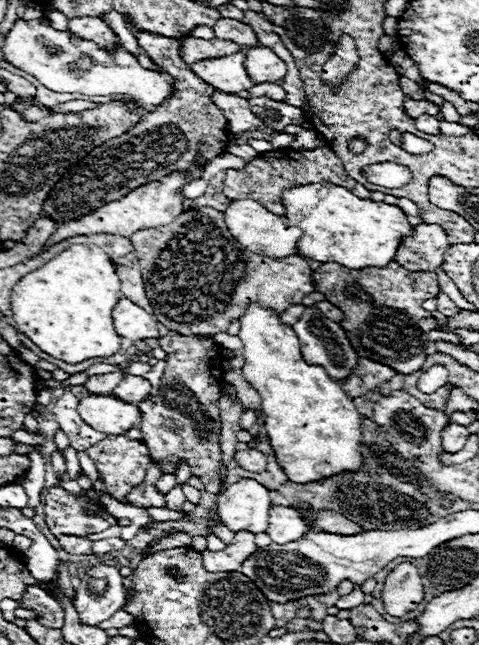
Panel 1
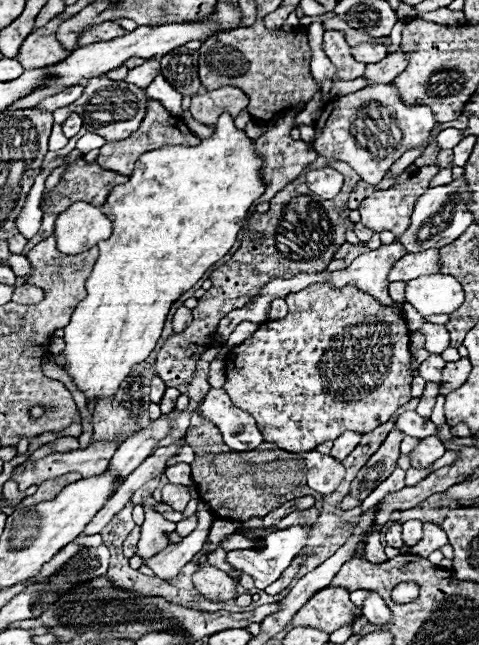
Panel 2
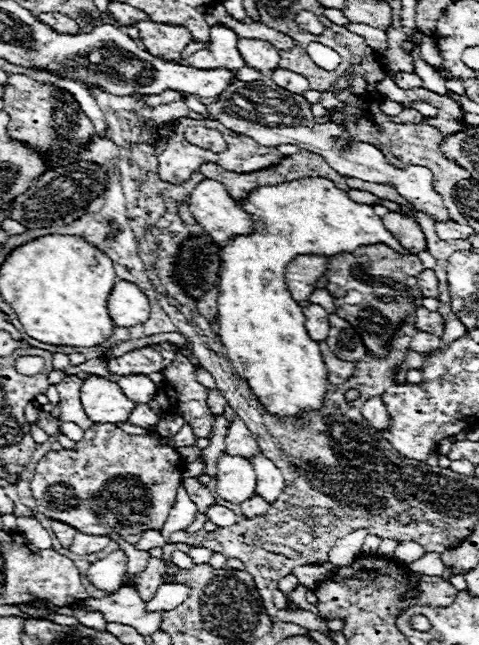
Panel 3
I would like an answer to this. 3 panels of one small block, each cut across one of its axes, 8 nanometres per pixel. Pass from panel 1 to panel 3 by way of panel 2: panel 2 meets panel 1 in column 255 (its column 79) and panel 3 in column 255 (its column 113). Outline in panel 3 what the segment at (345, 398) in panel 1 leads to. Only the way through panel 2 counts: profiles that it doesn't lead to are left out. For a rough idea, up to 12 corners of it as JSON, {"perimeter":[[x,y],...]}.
{"perimeter":[[325,178],[260,186],[220,254],[218,334],[268,414],[328,374],[286,290],[296,254],[404,248]]}

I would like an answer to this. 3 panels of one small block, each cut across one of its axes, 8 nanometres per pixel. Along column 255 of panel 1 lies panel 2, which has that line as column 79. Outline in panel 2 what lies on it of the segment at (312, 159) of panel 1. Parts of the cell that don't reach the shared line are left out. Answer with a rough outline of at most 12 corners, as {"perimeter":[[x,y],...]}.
{"perimeter":[[76,160],[42,204],[60,214],[78,200],[102,206],[128,176]]}

